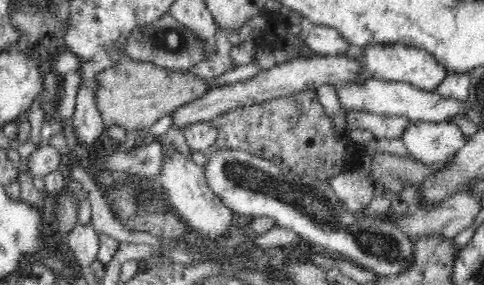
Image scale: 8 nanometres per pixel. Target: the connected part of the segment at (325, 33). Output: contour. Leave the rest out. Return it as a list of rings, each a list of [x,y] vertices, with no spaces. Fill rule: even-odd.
[[[314,25],[310,28],[305,44],[311,48],[313,56],[322,57],[346,54],[351,48],[343,39],[340,31],[324,25]]]

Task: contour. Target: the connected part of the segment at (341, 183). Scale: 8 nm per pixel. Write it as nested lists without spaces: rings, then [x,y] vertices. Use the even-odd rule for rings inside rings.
[[[356,170],[345,171],[326,179],[334,193],[343,200],[350,212],[357,214],[364,210],[374,196],[373,177]]]

